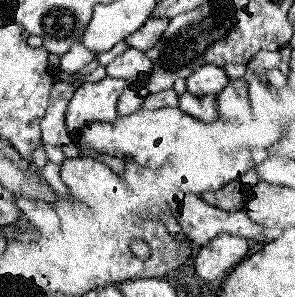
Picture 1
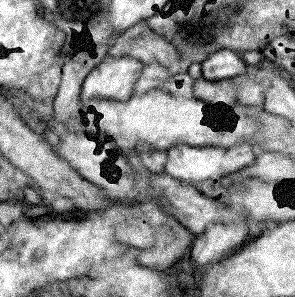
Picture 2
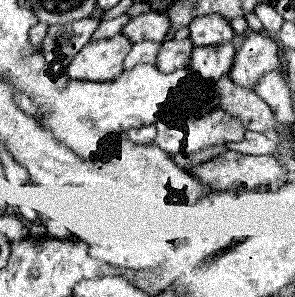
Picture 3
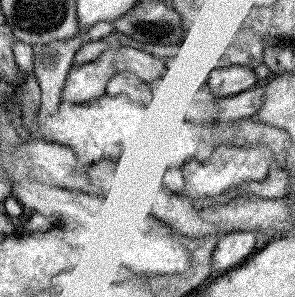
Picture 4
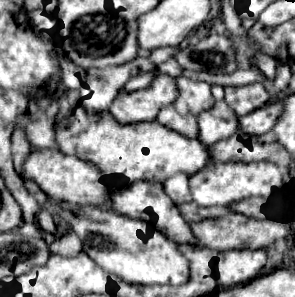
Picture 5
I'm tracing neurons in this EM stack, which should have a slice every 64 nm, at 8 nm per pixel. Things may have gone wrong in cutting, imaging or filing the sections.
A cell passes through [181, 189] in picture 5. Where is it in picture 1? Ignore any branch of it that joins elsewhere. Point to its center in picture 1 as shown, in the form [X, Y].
[137, 180]

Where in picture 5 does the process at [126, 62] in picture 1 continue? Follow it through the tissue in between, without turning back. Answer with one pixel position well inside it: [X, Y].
[195, 96]

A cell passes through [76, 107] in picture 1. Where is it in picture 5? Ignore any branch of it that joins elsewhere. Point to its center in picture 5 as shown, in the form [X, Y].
[142, 106]

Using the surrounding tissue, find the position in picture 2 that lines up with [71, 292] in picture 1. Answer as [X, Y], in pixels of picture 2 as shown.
[66, 277]

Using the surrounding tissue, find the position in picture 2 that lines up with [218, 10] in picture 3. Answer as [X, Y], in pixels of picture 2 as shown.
[231, 44]

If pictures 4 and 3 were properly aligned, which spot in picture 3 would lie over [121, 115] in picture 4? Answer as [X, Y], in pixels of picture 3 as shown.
[136, 88]

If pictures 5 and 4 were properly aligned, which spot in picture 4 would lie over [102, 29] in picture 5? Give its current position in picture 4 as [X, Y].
[44, 6]

